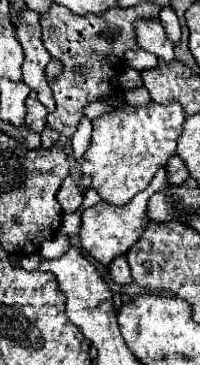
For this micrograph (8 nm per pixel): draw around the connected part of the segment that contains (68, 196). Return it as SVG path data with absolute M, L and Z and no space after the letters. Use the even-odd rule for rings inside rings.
M68 176L58 190L58 202L62 204L62 210L64 212L76 210L82 204L82 198L84 198L82 188L72 180L72 176Z

